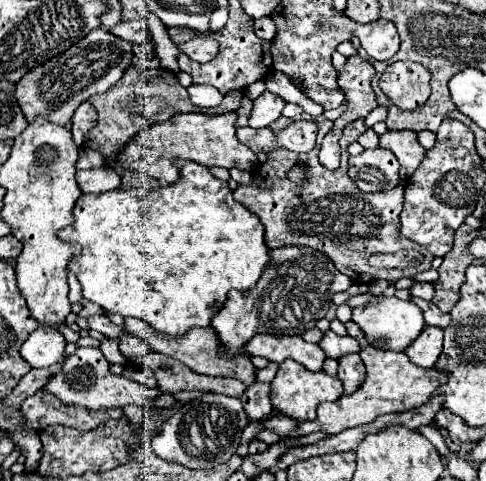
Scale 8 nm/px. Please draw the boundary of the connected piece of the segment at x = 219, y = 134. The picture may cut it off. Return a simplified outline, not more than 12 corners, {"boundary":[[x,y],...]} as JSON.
{"boundary":[[235,112],[143,128],[121,166],[175,184],[175,160],[253,172]]}

